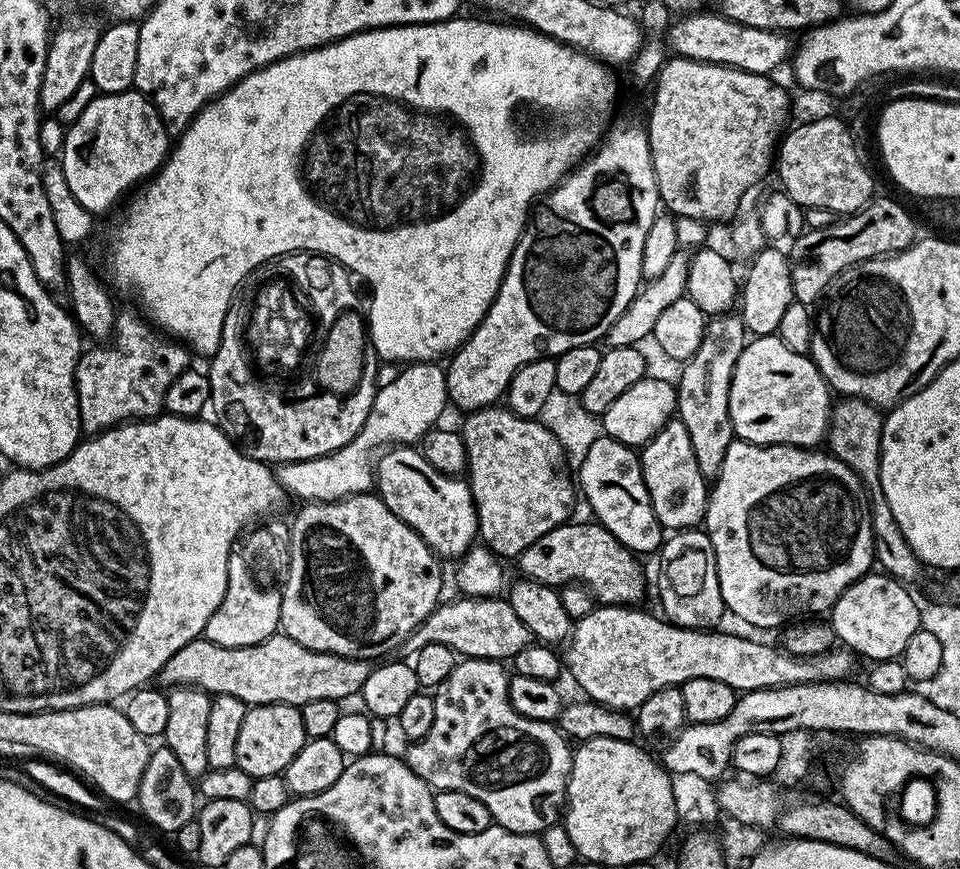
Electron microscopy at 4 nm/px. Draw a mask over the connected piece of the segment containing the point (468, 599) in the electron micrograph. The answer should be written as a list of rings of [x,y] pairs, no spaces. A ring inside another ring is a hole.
[[[466,596],[455,598],[447,604],[441,603],[418,625],[402,645],[403,651],[415,654],[422,646],[430,646],[430,642],[438,646],[450,646],[457,657],[469,660],[498,660],[510,662],[522,650],[526,650],[534,642],[532,631],[514,614],[514,606],[506,598],[500,596]]]

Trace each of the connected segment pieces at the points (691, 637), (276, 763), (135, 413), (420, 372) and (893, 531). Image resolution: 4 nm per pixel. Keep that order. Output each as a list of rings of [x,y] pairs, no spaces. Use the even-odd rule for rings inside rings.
[[[605,604],[593,607],[590,614],[572,625],[572,635],[566,641],[566,672],[576,679],[576,684],[585,692],[593,704],[605,704],[618,712],[631,713],[640,709],[652,694],[658,691],[682,686],[694,678],[714,678],[714,682],[726,682],[743,694],[763,688],[781,688],[795,684],[835,684],[849,679],[852,667],[858,663],[857,657],[843,646],[833,646],[826,652],[814,656],[792,656],[779,647],[771,648],[760,640],[747,640],[732,632],[721,630],[701,630],[699,628],[679,628],[678,625],[643,612],[640,606]]]
[[[257,704],[249,707],[238,733],[236,768],[250,777],[278,776],[302,750],[306,737],[300,708],[294,704]]]
[[[121,311],[110,342],[92,346],[96,348],[89,352],[88,349],[81,351],[76,367],[81,433],[104,432],[118,424],[161,415],[170,382],[193,367],[193,353],[181,341],[161,332],[136,312]]]
[[[417,362],[401,367],[398,378],[390,386],[377,388],[370,414],[366,414],[366,422],[354,439],[330,455],[277,465],[274,470],[276,480],[287,493],[289,491],[306,502],[324,503],[365,495],[375,483],[375,471],[370,460],[368,464],[368,452],[380,446],[417,443],[441,423],[440,415],[449,404],[448,378],[439,363]]]
[[[840,398],[832,405],[832,418],[826,437],[827,447],[831,455],[836,456],[854,474],[858,474],[864,483],[864,494],[868,498],[870,510],[870,526],[872,527],[872,555],[875,563],[880,564],[879,571],[885,576],[912,586],[920,576],[922,565],[920,559],[910,550],[898,522],[894,522],[894,510],[890,510],[890,502],[886,502],[886,494],[880,481],[880,443],[884,429],[884,416],[881,409],[867,400]]]

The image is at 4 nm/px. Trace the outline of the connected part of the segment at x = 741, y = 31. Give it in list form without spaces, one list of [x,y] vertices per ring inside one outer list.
[[[697,10],[677,19],[666,33],[666,43],[677,57],[697,60],[707,64],[721,64],[750,74],[768,76],[775,68],[789,63],[794,44],[785,33],[774,30],[758,30],[754,26],[742,26],[742,22],[730,22],[730,18],[715,11]]]

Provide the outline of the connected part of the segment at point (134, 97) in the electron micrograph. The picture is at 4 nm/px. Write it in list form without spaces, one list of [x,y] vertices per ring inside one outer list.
[[[135,90],[97,94],[65,132],[62,163],[66,186],[93,214],[110,211],[120,199],[123,201],[133,189],[155,176],[170,151],[170,133],[164,119],[148,97]]]

